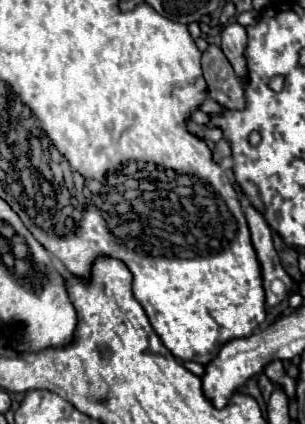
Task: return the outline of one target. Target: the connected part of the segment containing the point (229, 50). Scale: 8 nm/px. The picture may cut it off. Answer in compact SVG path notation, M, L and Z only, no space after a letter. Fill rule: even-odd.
M238 22L228 24L222 30L222 52L230 60L236 76L240 80L246 78L246 64L242 64L242 48L246 48L246 28Z

